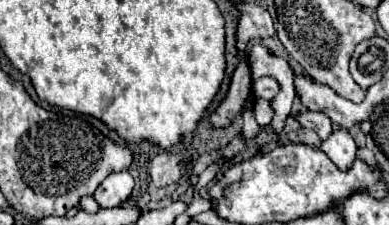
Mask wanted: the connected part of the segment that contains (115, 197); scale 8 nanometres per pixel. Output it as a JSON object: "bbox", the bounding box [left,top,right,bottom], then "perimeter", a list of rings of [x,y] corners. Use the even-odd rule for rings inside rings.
{"bbox":[93,171,135,209],"perimeter":[[[129,171],[113,173],[113,175],[109,175],[109,179],[105,179],[101,183],[101,187],[97,187],[93,197],[101,209],[113,209],[129,199],[133,185],[135,185],[135,181],[129,175]]]}

